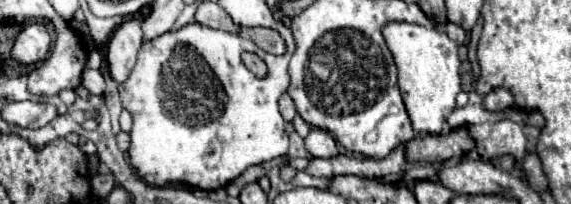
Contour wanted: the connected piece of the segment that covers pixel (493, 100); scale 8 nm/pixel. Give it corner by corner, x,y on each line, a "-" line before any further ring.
493,89
483,99
483,109
487,111
503,111
513,105
513,95
507,89

